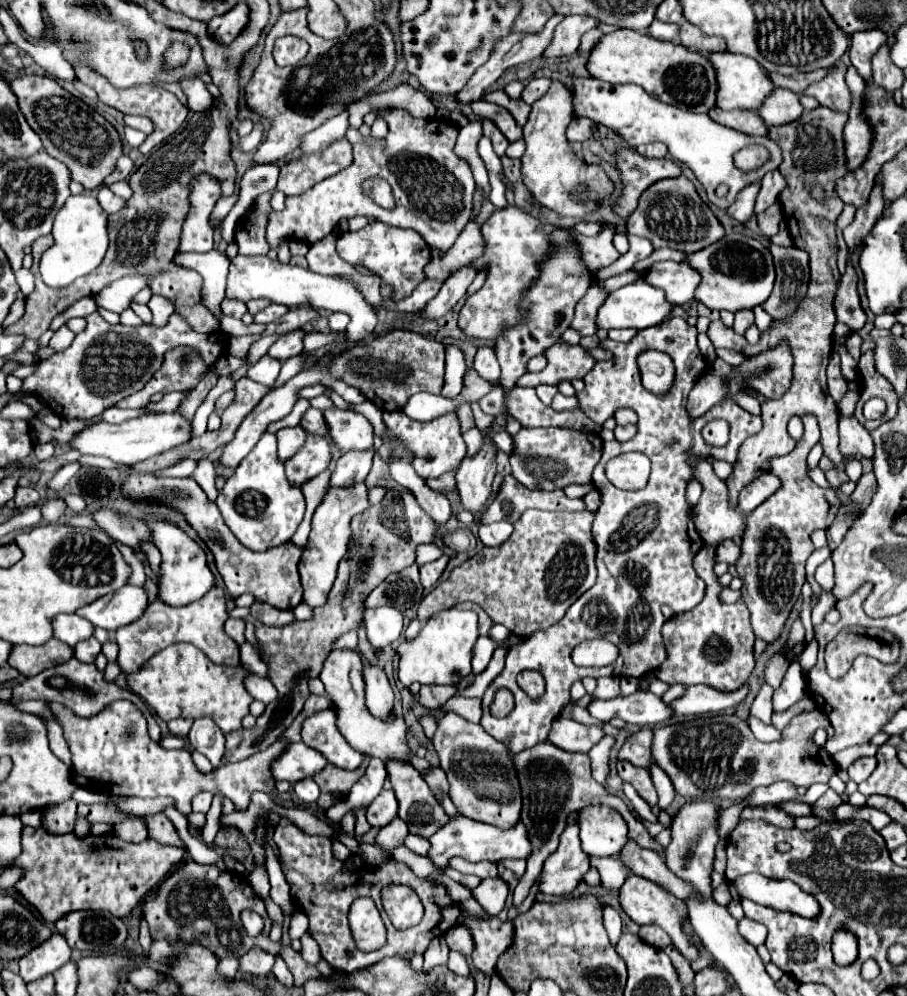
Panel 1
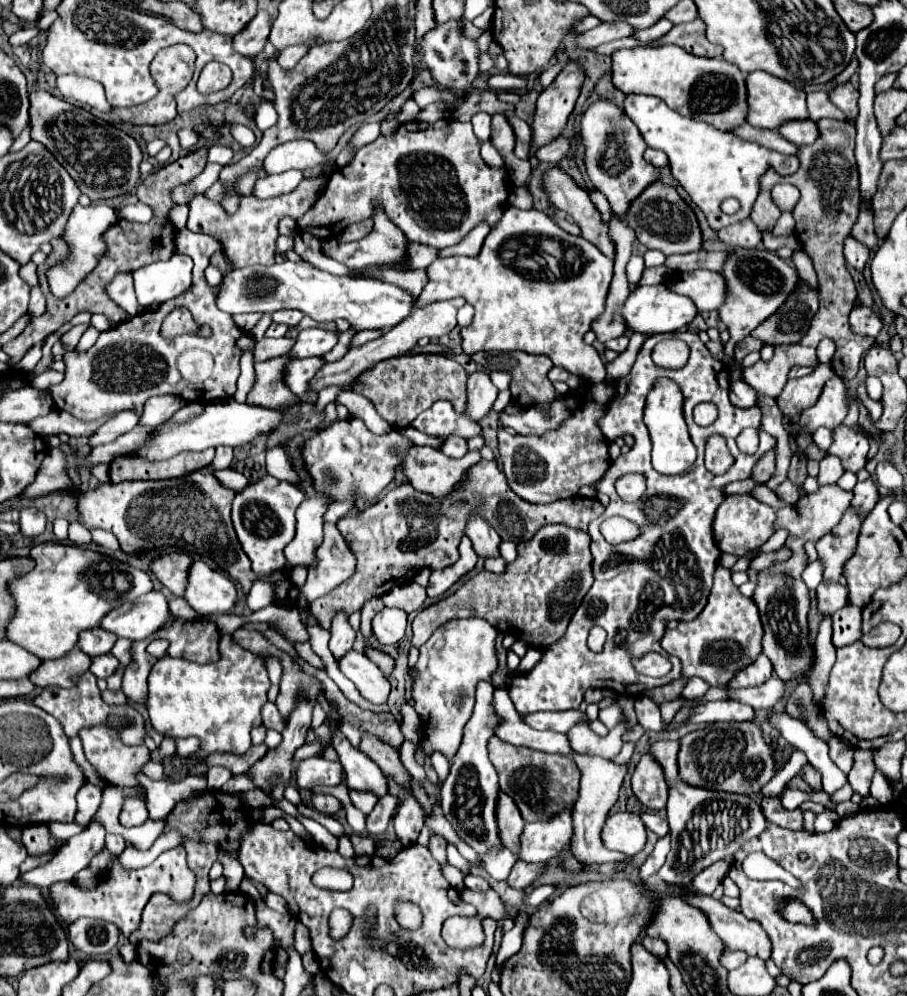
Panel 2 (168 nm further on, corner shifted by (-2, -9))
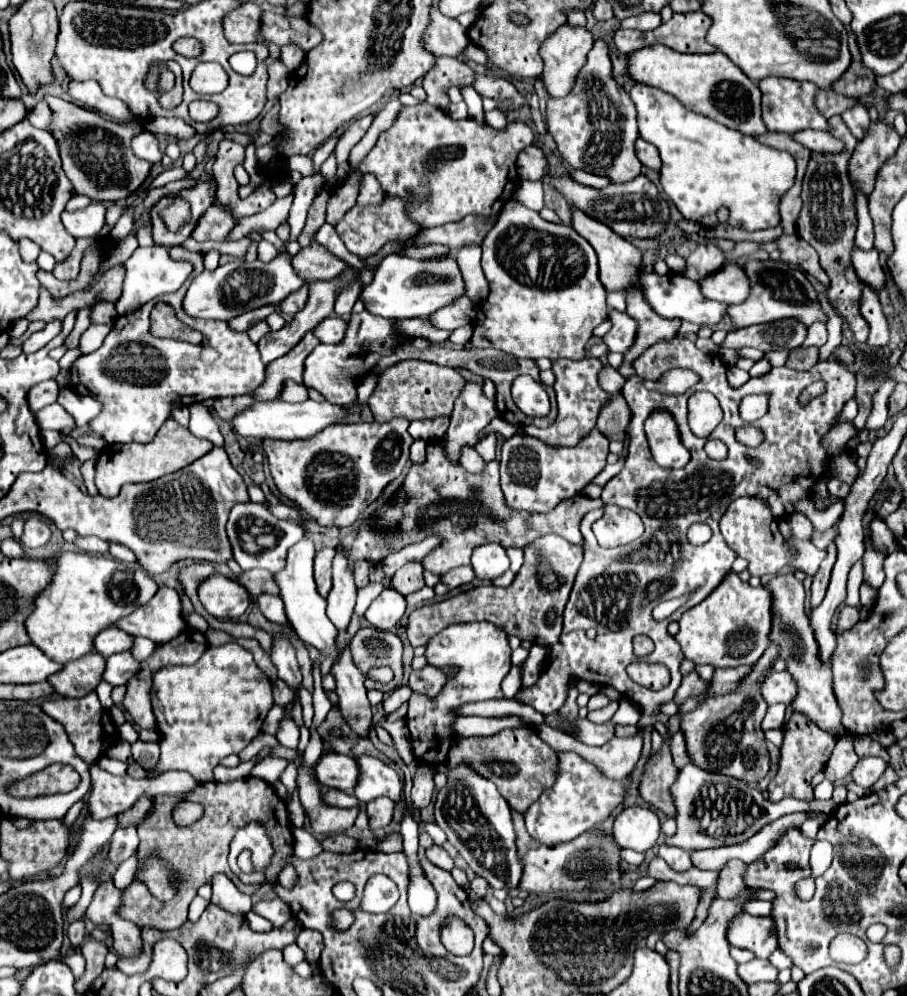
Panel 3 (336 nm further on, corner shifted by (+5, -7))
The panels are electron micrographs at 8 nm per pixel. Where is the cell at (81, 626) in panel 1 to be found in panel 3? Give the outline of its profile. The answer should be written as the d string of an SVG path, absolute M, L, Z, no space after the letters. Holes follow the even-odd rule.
M109 626L107 630L101 630L99 634L95 634L93 648L107 658L107 656L111 656L111 654L129 650L131 644L133 644L131 640L133 640L133 638L131 638L129 634L123 634L123 630L119 630L119 628L115 628L115 626Z

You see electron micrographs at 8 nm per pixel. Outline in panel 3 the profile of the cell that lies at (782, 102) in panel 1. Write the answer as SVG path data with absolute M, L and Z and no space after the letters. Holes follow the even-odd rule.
M801 130L799 134L793 134L793 138L807 146L813 152L839 152L843 150L843 142L839 142L837 138L833 138L829 132L823 130Z

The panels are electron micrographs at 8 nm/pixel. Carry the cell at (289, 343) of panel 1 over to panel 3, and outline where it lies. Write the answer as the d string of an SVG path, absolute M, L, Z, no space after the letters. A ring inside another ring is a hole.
M325 318L315 330L315 338L323 344L337 344L343 340L343 334L345 334L345 328L347 328L347 322L343 322L341 318Z

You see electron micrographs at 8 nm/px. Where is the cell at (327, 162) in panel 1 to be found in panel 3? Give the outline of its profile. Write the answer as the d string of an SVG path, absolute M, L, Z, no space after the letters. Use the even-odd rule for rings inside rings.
M211 206L203 212L203 218L199 218L197 228L193 228L191 238L203 242L203 240L213 240L213 242L227 242L231 230L235 228L235 218L231 212L231 206L221 208L221 206Z

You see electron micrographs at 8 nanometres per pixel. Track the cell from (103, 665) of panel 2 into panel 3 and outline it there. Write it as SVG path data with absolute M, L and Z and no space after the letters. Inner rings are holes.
M119 652L107 658L107 668L103 670L103 680L111 686L127 684L131 676L139 672L139 662L129 652Z

